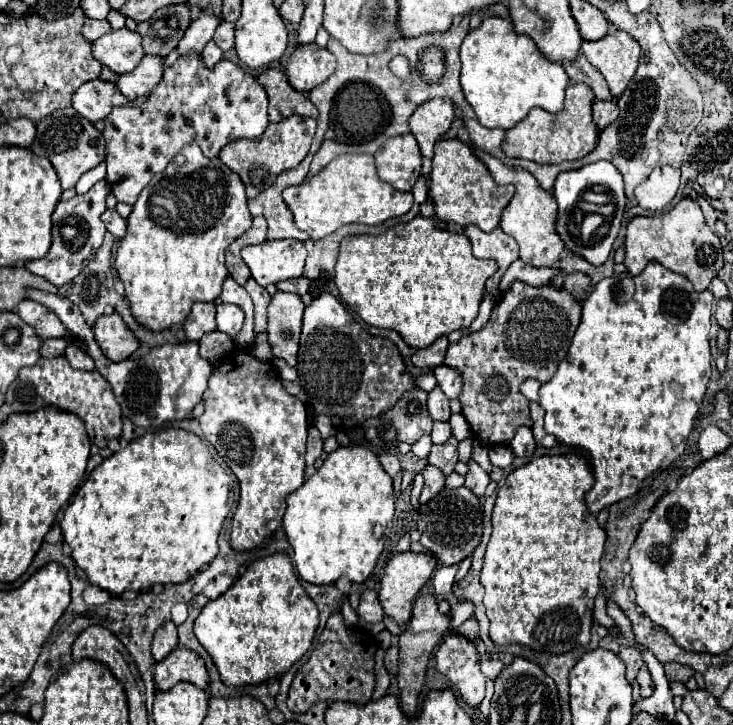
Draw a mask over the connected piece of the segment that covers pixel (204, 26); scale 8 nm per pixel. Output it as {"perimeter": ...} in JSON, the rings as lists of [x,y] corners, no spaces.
{"perimeter":[[[203,8],[197,20],[191,20],[189,28],[185,30],[183,38],[177,44],[177,50],[181,56],[189,54],[189,52],[201,52],[205,48],[205,44],[213,38],[215,28],[219,26],[221,18],[215,16],[213,8]]]}

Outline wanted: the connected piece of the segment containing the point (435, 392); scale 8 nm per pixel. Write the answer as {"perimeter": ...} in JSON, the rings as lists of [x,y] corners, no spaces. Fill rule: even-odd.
{"perimeter":[[[435,386],[431,392],[429,392],[429,414],[433,420],[441,420],[441,422],[447,422],[451,412],[449,412],[449,398],[443,394],[443,390],[439,386]]]}

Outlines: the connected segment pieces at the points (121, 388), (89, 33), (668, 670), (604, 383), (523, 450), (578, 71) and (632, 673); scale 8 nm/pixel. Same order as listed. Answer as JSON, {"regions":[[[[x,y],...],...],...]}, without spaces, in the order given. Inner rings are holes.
{"regions":[[[[29,292],[29,298],[39,300],[43,306],[51,308],[59,318],[65,322],[65,326],[79,336],[91,358],[95,360],[97,372],[111,384],[113,394],[123,410],[123,416],[129,418],[135,426],[161,426],[171,420],[183,420],[191,416],[191,410],[201,402],[203,392],[207,388],[207,378],[211,374],[211,366],[207,360],[199,356],[197,342],[181,342],[181,344],[163,344],[159,348],[153,348],[149,354],[141,358],[129,358],[123,362],[111,362],[107,356],[103,356],[101,348],[95,344],[93,330],[85,324],[79,308],[71,304],[71,300],[63,296],[43,296],[43,292]]],[[[85,18],[85,24],[83,24],[83,28],[81,28],[81,36],[85,38],[85,40],[97,40],[99,36],[103,36],[103,34],[107,34],[111,30],[111,26],[109,26],[109,22],[107,20],[91,20],[91,18]]],[[[665,664],[665,674],[671,682],[687,682],[693,676],[693,670],[681,664]]],[[[649,262],[647,268],[643,270],[643,274],[639,276],[629,276],[619,274],[619,276],[611,276],[611,278],[603,278],[597,286],[593,286],[593,292],[585,298],[583,302],[583,316],[581,316],[581,324],[573,336],[569,354],[565,360],[561,360],[555,376],[541,386],[539,390],[539,404],[545,408],[545,430],[549,434],[553,434],[559,442],[567,444],[567,446],[579,446],[585,448],[591,456],[591,466],[593,466],[593,476],[595,476],[595,484],[593,488],[585,494],[585,502],[587,508],[597,514],[603,508],[609,508],[611,504],[625,500],[629,496],[635,496],[639,490],[643,490],[651,478],[655,478],[659,472],[663,472],[675,458],[679,458],[685,452],[687,439],[694,427],[697,417],[697,410],[703,402],[705,396],[705,388],[707,382],[711,378],[711,352],[709,352],[709,326],[711,326],[711,314],[713,314],[713,304],[715,298],[709,290],[705,292],[695,292],[693,286],[689,286],[689,280],[685,280],[685,276],[675,274],[667,268],[663,268],[661,264]]],[[[521,426],[517,429],[513,440],[511,440],[511,448],[515,452],[515,456],[531,456],[535,452],[535,440],[531,428]]],[[[581,52],[577,56],[577,60],[565,62],[565,70],[573,82],[585,82],[599,100],[611,100],[613,98],[603,74]]],[[[625,646],[625,648],[621,648],[619,656],[625,660],[625,666],[627,666],[627,680],[633,682],[635,676],[637,676],[637,672],[639,672],[639,668],[643,666],[643,658],[641,658],[641,654],[639,654],[635,648]]]]}

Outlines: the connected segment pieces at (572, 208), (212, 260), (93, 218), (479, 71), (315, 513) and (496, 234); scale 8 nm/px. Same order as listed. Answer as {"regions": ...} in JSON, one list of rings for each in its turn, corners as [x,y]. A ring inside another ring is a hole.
{"regions":[[[[593,162],[579,170],[561,172],[553,186],[553,196],[557,200],[557,220],[555,232],[563,240],[565,248],[579,254],[593,266],[603,266],[613,250],[613,242],[619,234],[623,210],[625,210],[625,192],[623,176],[609,162]]],[[[187,144],[163,172],[155,174],[143,188],[127,218],[127,234],[119,242],[115,256],[115,270],[125,286],[131,314],[143,328],[153,332],[185,322],[195,302],[215,302],[221,296],[221,284],[227,278],[225,250],[247,228],[251,228],[251,214],[247,210],[247,196],[241,178],[231,172],[219,158],[203,156],[197,144]]],[[[101,180],[87,194],[75,194],[67,202],[61,200],[53,212],[53,244],[49,252],[41,260],[27,262],[25,268],[31,274],[41,276],[55,286],[71,282],[87,266],[87,262],[91,260],[91,256],[95,256],[97,248],[103,242],[103,236],[107,232],[101,222],[101,214],[105,212],[105,198],[107,198],[107,182]]],[[[489,16],[479,28],[469,30],[461,44],[461,62],[463,94],[479,122],[487,128],[509,130],[535,106],[551,114],[563,108],[563,96],[569,84],[563,66],[547,60],[527,34],[517,34],[509,18]]],[[[337,448],[285,502],[283,530],[293,548],[293,562],[301,580],[335,584],[341,574],[351,582],[365,582],[369,578],[385,548],[395,514],[391,476],[369,448]]],[[[467,226],[465,234],[471,240],[473,254],[477,258],[493,258],[499,266],[497,272],[485,284],[485,294],[493,296],[493,294],[497,294],[499,282],[501,282],[503,274],[507,272],[507,268],[519,258],[519,246],[517,246],[515,238],[507,236],[499,226],[493,232],[483,232],[475,226]]]]}

